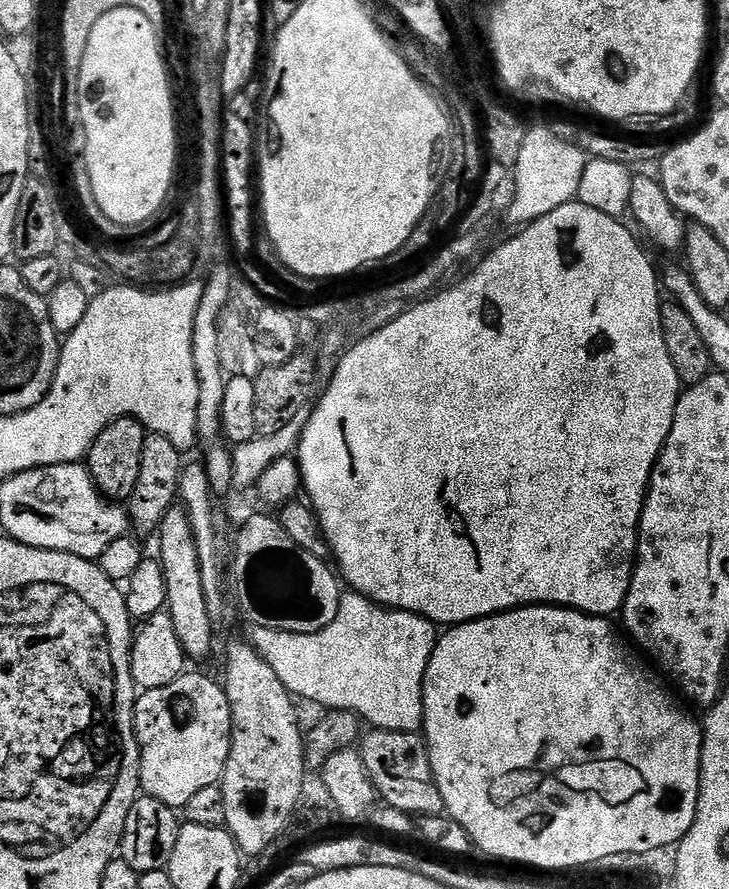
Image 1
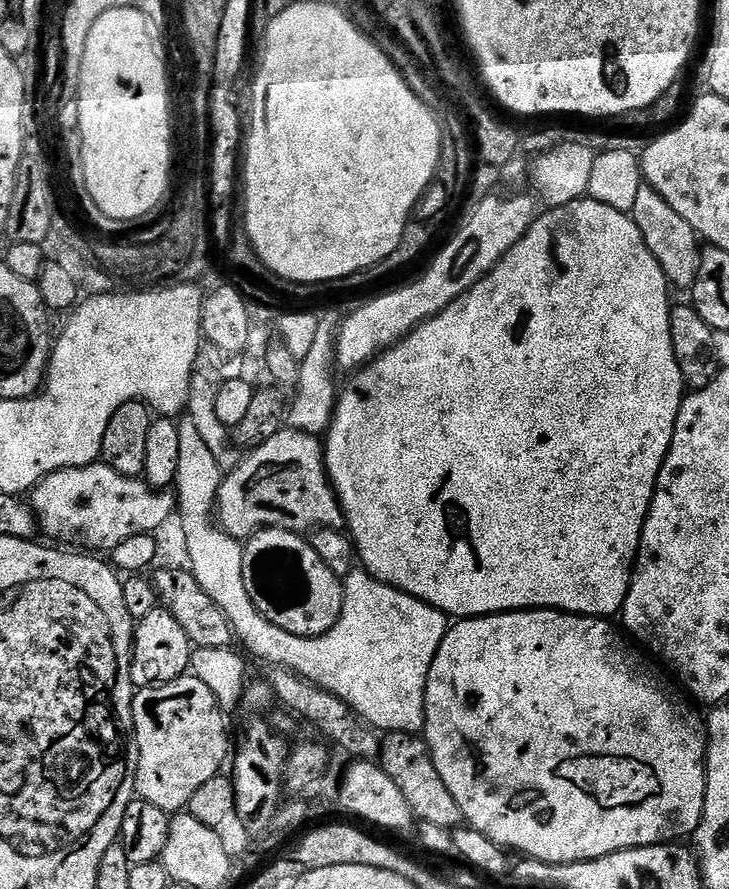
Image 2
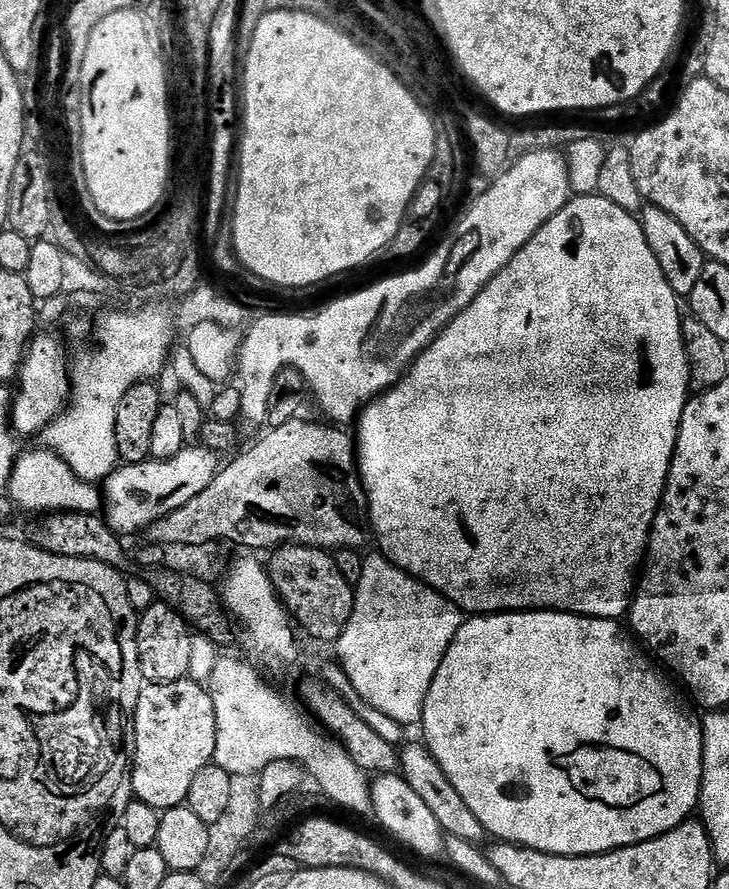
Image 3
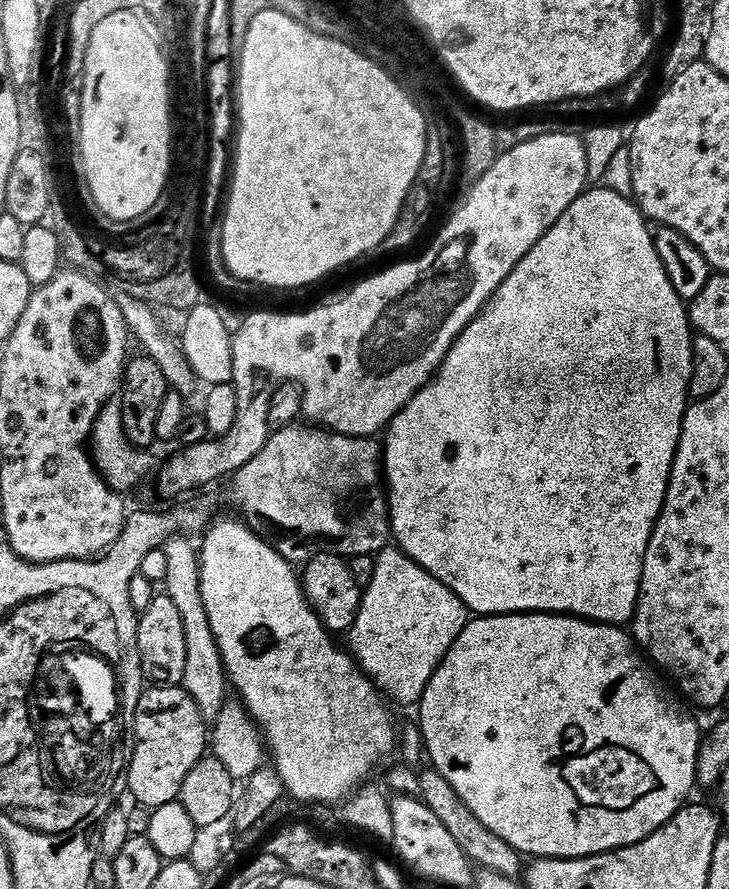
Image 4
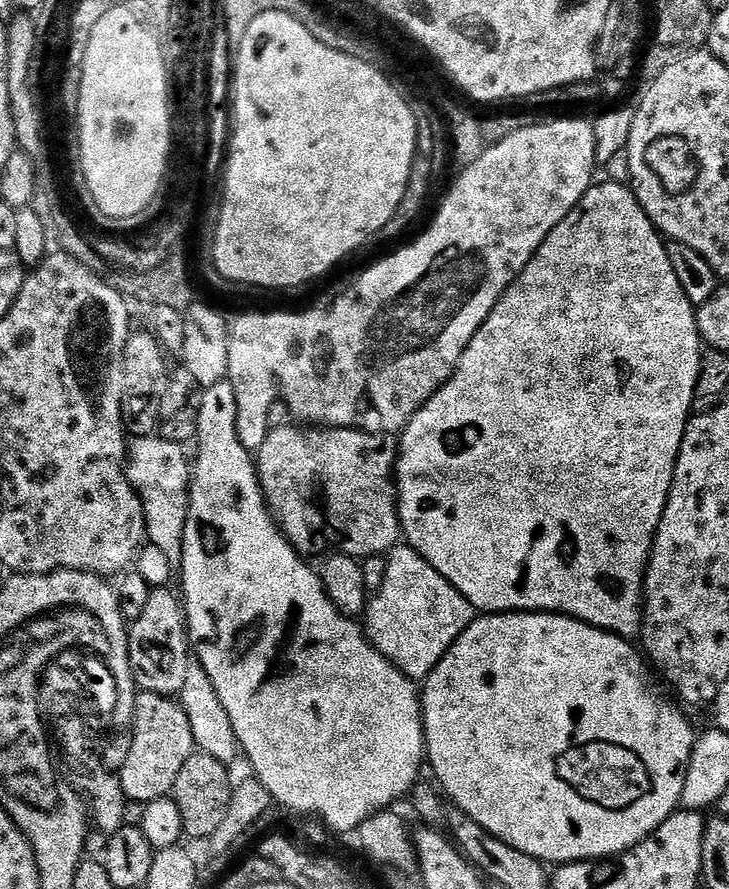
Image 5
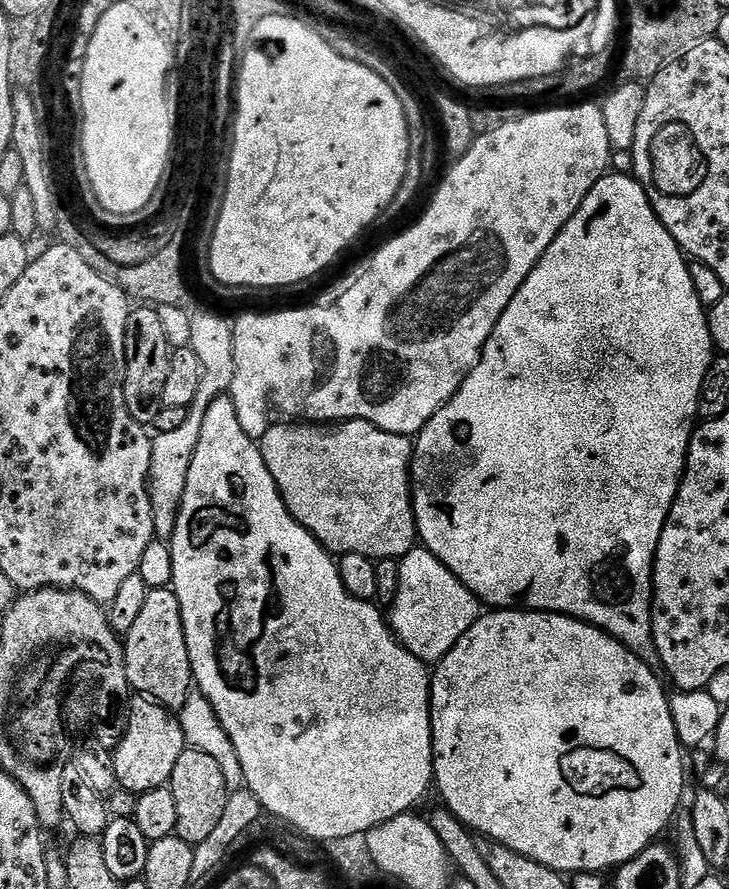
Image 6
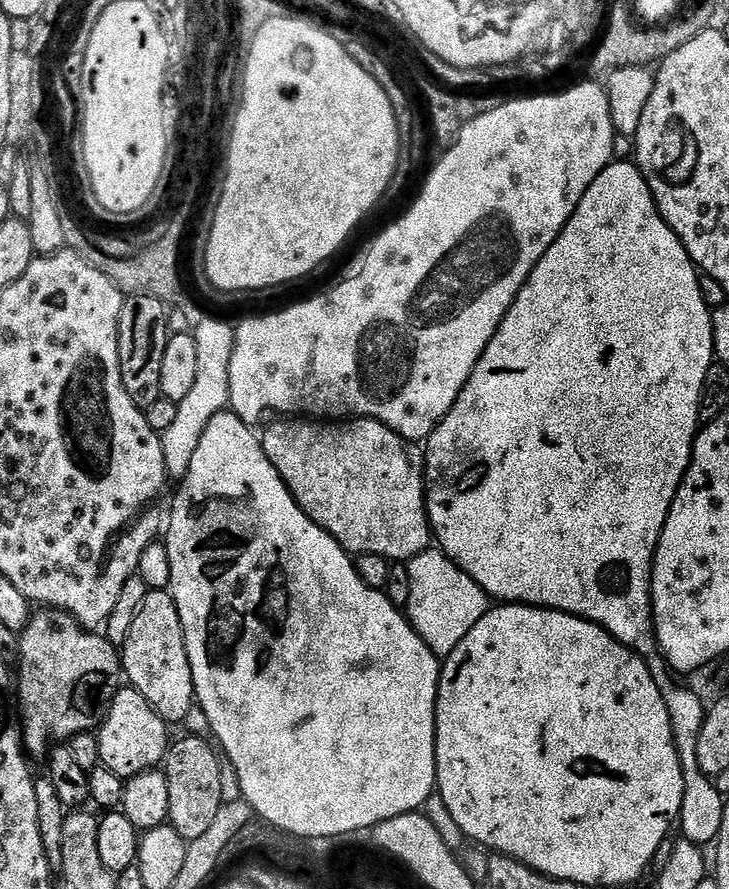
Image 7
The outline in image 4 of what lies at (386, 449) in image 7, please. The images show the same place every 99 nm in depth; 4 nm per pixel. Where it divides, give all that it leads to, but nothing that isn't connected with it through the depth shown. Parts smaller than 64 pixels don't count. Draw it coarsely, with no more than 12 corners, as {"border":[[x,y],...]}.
{"border":[[271,433],[239,519],[292,566],[389,547],[381,445]]}

